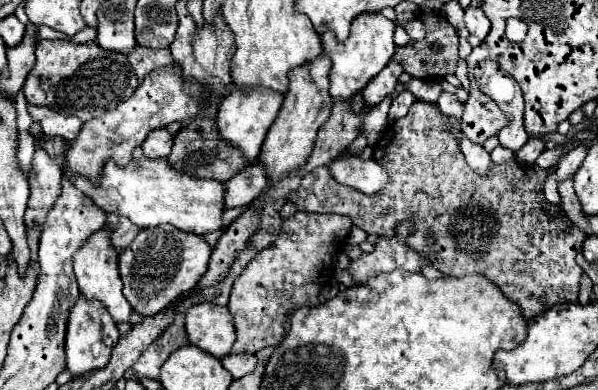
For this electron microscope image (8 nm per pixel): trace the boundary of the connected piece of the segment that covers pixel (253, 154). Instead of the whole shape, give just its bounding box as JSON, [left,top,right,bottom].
[217,90,283,164]

